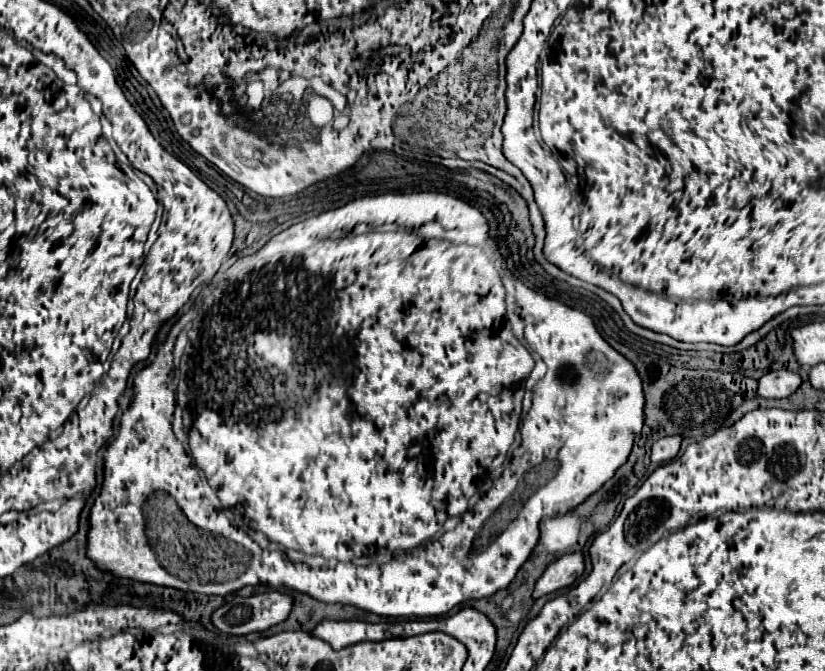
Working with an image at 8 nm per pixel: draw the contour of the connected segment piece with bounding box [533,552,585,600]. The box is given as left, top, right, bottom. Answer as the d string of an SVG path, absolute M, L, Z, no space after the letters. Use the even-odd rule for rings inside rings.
M581 552L561 556L559 560L551 562L547 566L547 570L543 572L543 576L535 582L533 598L537 600L541 596L547 596L551 592L559 592L559 590L571 586L577 578L581 578L583 570L585 570L585 562L583 562Z

